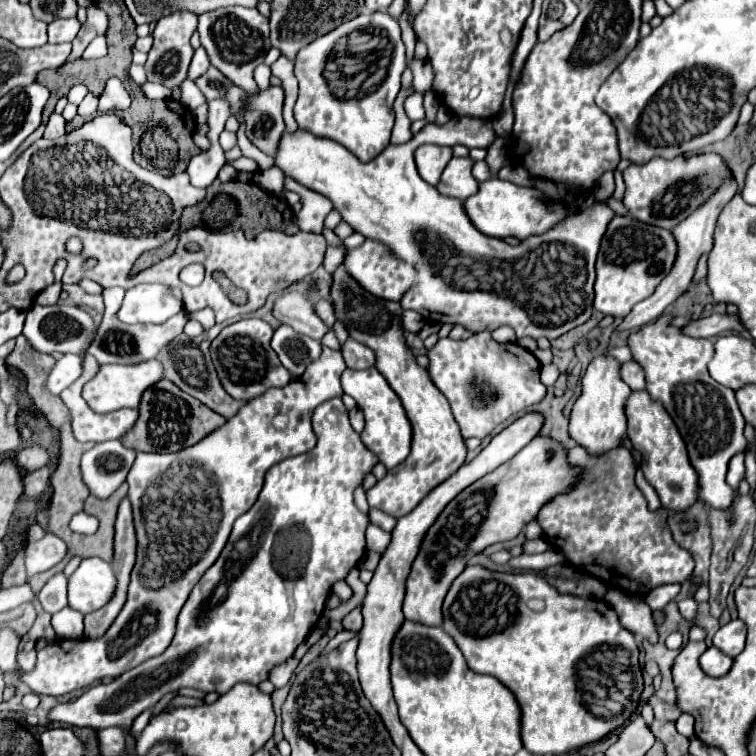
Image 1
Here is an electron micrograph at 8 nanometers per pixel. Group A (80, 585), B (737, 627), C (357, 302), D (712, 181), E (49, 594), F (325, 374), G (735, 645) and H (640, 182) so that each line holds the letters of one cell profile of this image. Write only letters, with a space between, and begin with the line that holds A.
A
B G
C
D H
E
F

